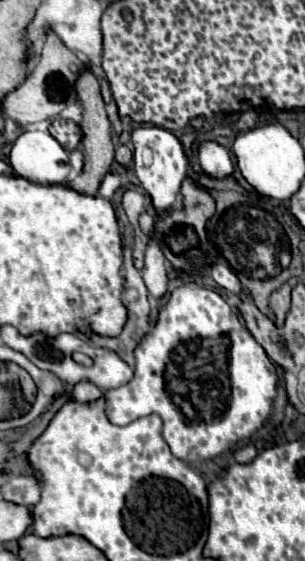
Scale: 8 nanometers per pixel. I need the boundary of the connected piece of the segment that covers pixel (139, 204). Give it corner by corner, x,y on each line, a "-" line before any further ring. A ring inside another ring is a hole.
126,190
124,192
122,208
126,210
126,216
128,216
130,224
138,224
138,216
142,212
154,214
154,206
152,206
150,198
146,194
142,194
142,192
136,192
136,190

